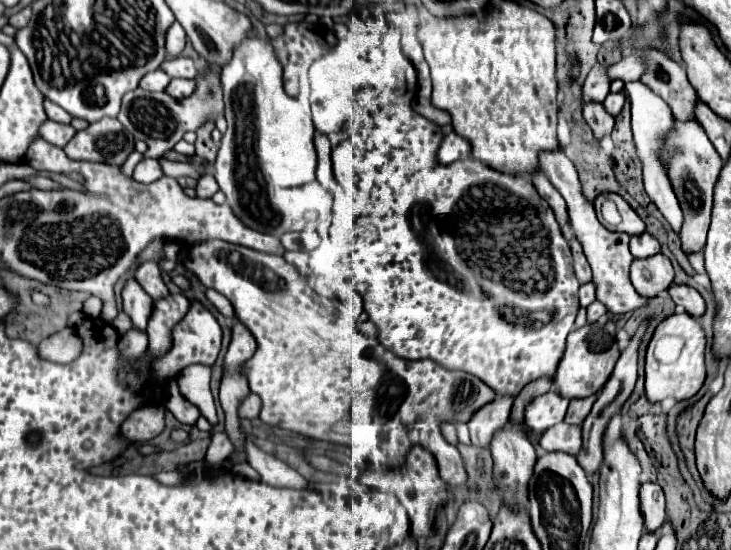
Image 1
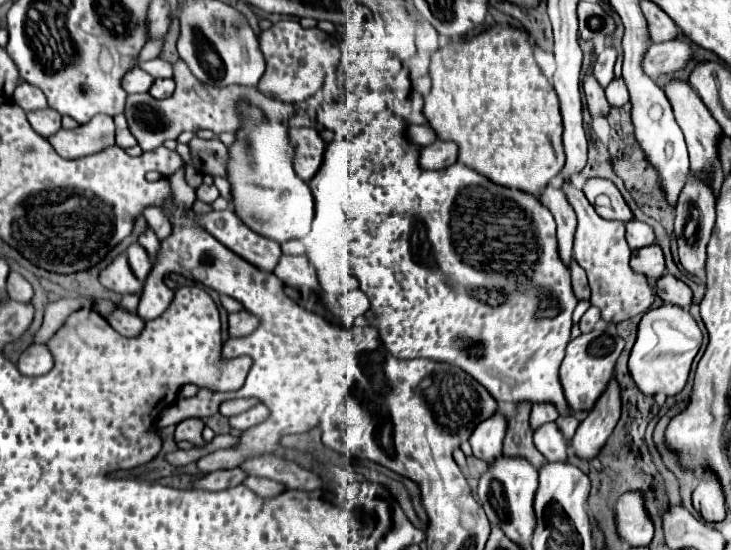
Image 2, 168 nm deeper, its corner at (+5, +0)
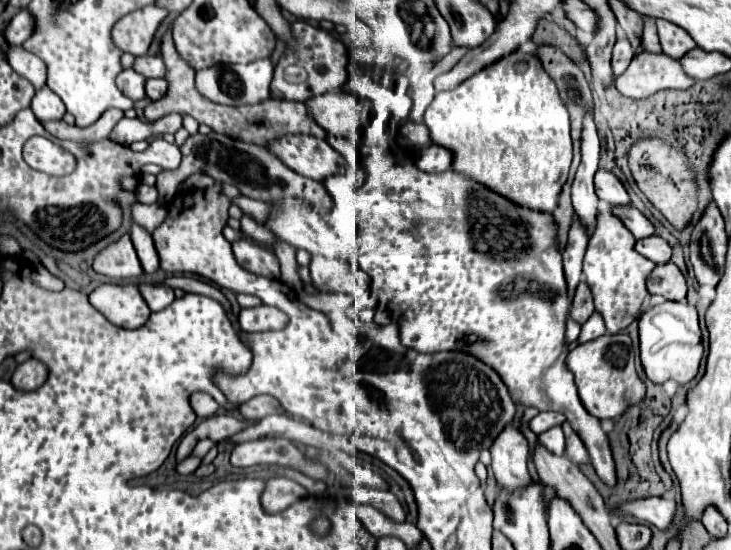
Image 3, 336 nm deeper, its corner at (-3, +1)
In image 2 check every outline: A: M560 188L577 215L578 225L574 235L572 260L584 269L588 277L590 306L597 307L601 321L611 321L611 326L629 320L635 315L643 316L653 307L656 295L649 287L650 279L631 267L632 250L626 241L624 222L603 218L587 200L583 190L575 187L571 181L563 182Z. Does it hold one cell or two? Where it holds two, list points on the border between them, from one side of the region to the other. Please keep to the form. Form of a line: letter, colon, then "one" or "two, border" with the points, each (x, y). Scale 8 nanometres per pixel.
A: one

